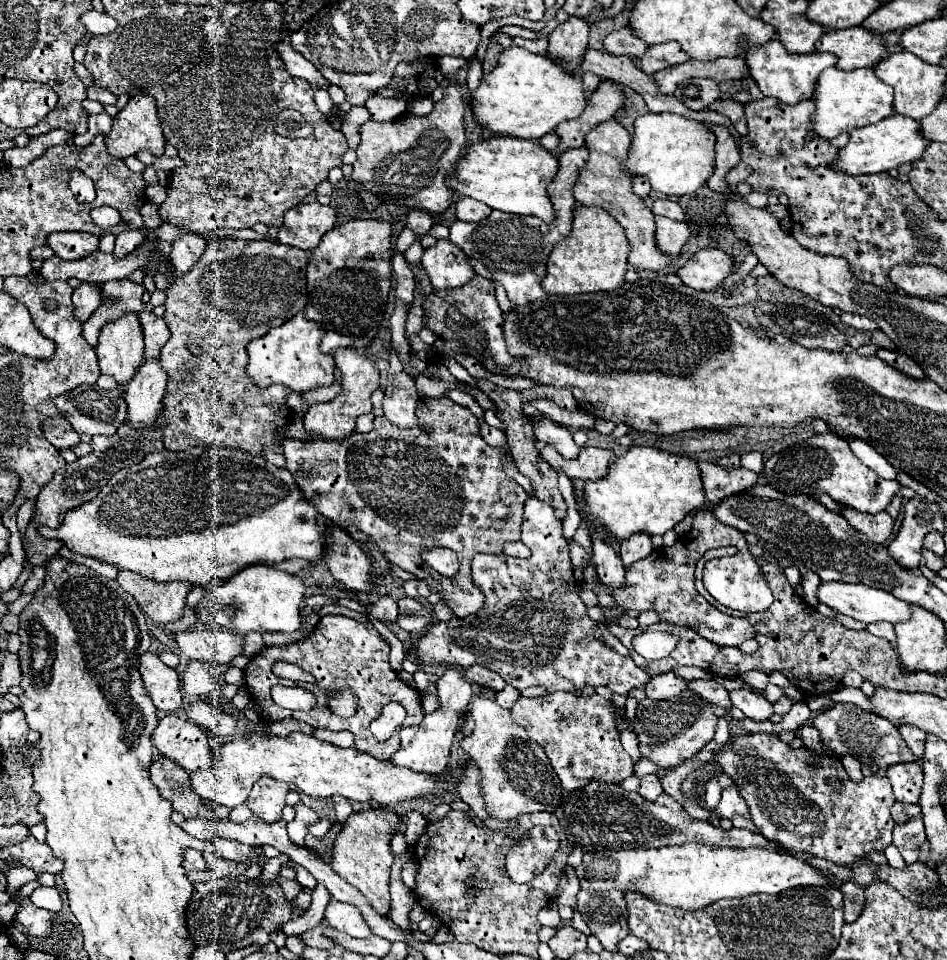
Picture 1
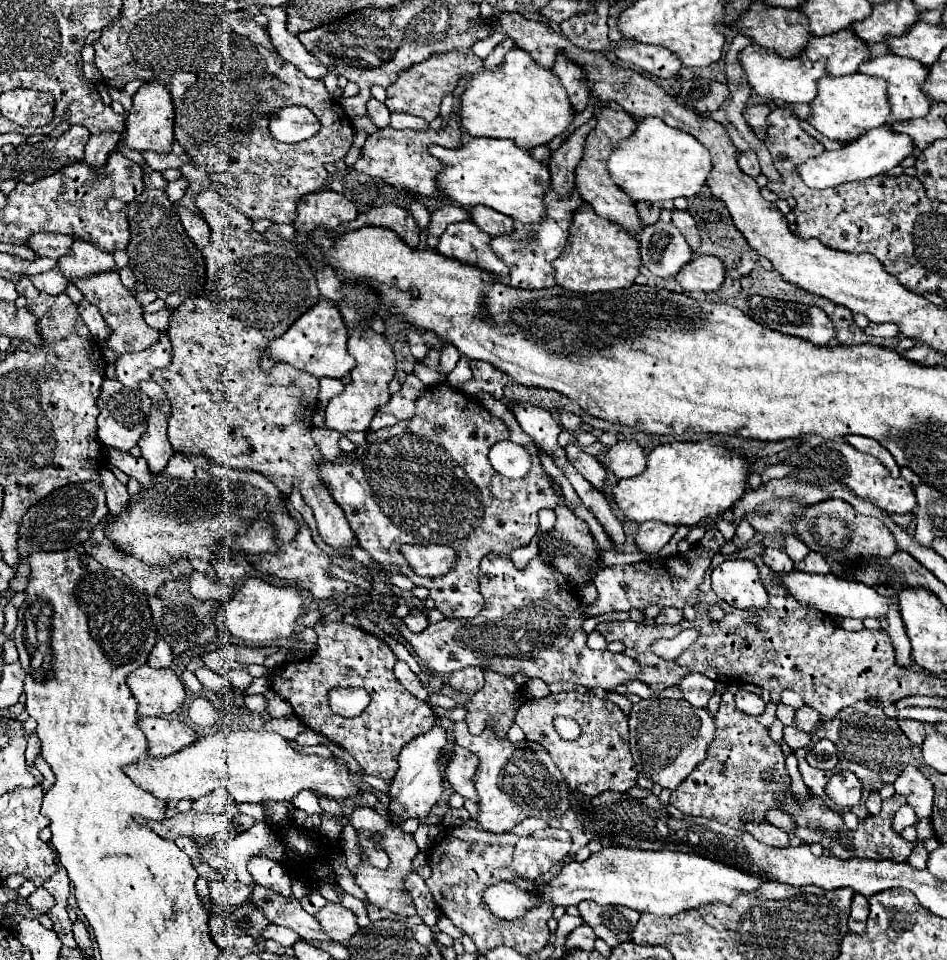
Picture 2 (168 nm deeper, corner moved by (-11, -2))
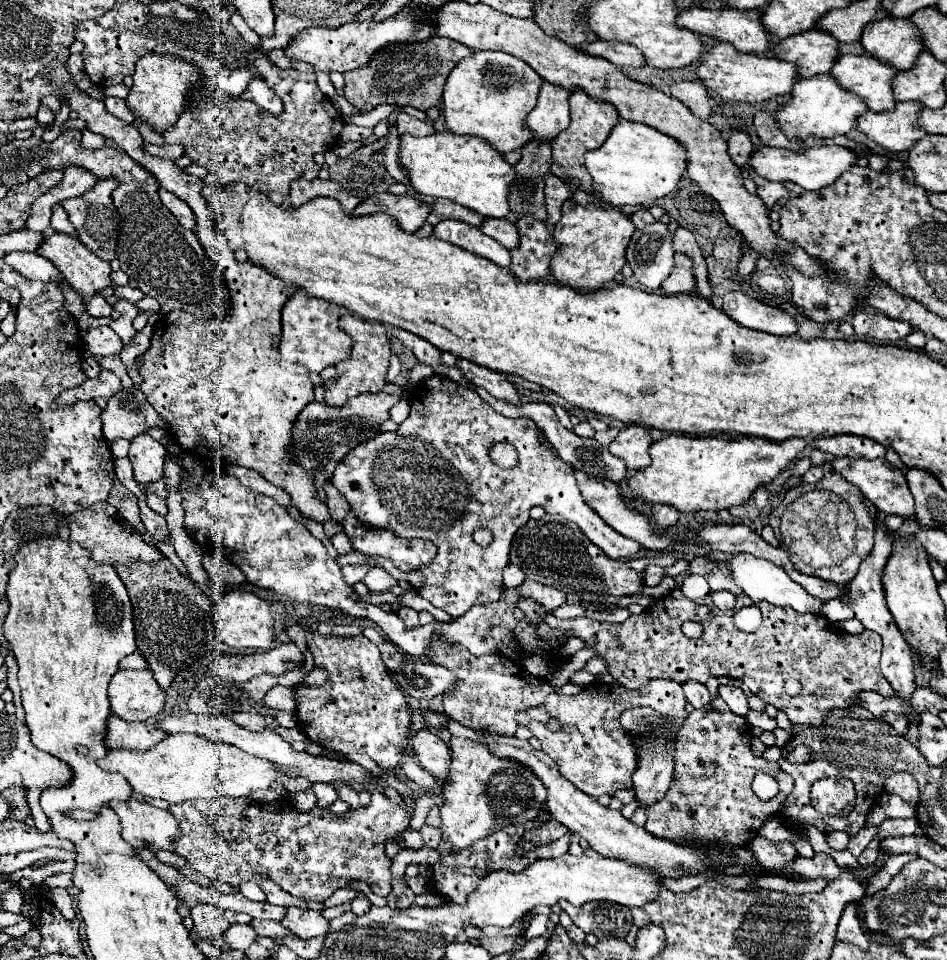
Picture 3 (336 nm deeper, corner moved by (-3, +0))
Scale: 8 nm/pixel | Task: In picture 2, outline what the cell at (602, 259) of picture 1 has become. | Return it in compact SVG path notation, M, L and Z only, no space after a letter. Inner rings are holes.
M582 204L572 218L566 250L552 262L558 286L572 292L610 292L634 284L640 268L640 244L616 222L600 218L592 206Z

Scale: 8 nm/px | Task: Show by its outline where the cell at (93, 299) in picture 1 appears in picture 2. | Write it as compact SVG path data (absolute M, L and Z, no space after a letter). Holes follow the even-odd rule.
M86 300L80 302L78 310L80 310L80 316L84 318L88 330L92 332L92 336L98 338L100 342L108 342L112 330L110 330L110 326L104 322L104 318L98 314L98 310L94 310L94 306L90 306L90 302L86 302Z

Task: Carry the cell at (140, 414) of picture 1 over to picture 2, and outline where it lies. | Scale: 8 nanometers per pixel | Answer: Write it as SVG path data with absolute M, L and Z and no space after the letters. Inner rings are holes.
M152 406L152 414L148 418L148 430L142 434L142 438L138 442L138 446L142 450L142 458L148 462L148 470L152 474L160 474L174 454L174 450L166 438L166 426L168 426L168 416L160 414Z

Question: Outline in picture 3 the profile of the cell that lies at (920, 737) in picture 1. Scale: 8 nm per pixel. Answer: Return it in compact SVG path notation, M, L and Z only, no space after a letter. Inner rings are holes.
M886 712L886 714L882 716L882 720L884 720L884 722L888 722L894 730L898 730L902 736L906 736L906 728L910 726L910 720L906 720L906 716L904 716L904 714Z

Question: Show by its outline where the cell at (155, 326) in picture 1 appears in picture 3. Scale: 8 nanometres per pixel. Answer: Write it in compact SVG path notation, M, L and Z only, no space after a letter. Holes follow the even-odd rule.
M102 370L98 378L86 380L82 386L62 392L62 396L56 402L60 406L66 406L66 404L74 404L76 400L92 400L96 396L110 398L118 390L122 390L122 384L118 384L118 376L114 376L110 370Z

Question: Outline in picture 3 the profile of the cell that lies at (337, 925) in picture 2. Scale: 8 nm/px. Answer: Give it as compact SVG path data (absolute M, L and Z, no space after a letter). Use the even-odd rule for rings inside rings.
M288 908L282 924L302 940L326 936L330 930L330 922L322 916L322 912L310 908Z

